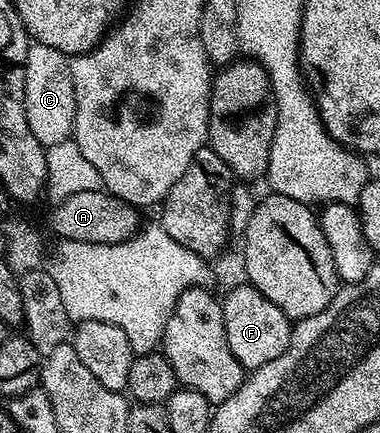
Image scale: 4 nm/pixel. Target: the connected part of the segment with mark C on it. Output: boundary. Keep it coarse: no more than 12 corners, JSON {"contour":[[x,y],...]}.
{"contour":[[27,47],[25,116],[45,148],[75,133],[68,55]]}

